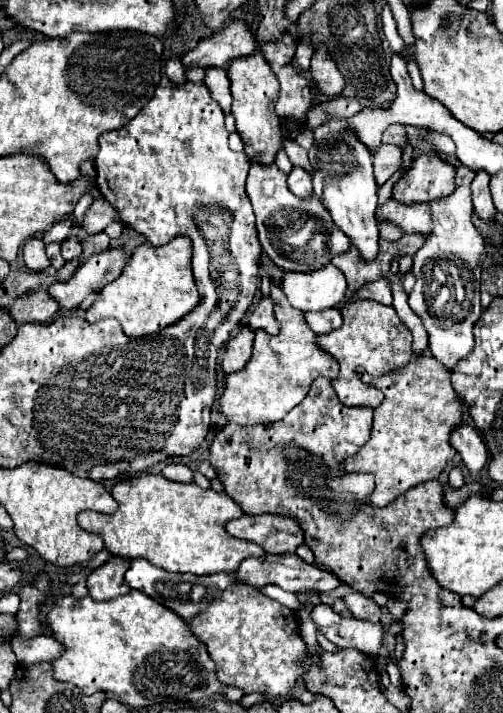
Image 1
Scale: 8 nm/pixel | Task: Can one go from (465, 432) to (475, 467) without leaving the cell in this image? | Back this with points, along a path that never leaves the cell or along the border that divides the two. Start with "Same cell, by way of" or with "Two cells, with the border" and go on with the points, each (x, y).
Same cell, by way of (475, 444)

